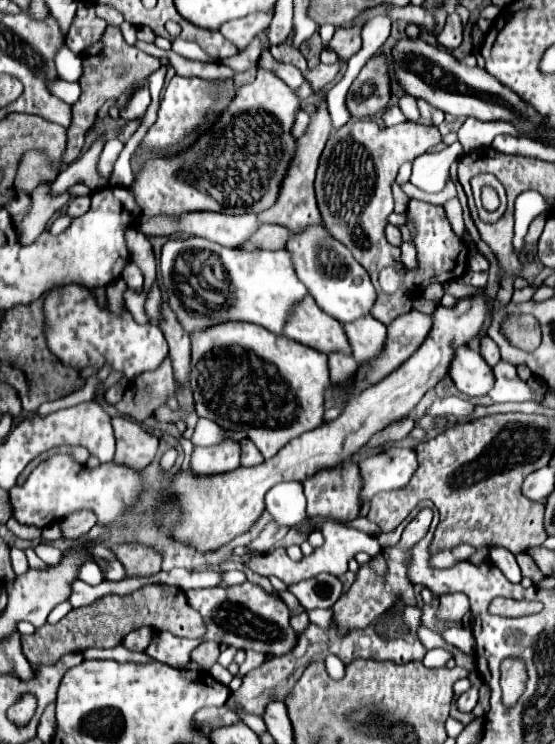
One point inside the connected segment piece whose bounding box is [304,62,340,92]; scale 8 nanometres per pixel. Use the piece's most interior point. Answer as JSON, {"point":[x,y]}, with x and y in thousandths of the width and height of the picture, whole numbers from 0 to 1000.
{"point":[578,101]}

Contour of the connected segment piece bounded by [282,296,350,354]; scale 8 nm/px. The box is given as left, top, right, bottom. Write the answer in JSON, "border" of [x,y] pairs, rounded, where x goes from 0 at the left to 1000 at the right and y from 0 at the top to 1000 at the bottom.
{"border":[[[551,398],[544,401],[530,417],[523,419],[523,427],[512,435],[508,449],[519,454],[544,460],[573,473],[623,473],[631,476],[631,465],[623,460],[620,438],[598,427],[595,422],[580,419],[566,401]]]}

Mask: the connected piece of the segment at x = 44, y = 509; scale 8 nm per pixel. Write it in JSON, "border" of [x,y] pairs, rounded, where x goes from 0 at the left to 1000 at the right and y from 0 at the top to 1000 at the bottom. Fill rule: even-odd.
{"border":[[[105,610],[83,621],[72,621],[40,653],[18,656],[22,696],[43,707],[83,710],[90,702],[105,702],[137,685],[162,683],[180,696],[180,702],[202,702],[223,688],[227,680],[245,672],[252,656],[256,642],[245,632],[213,626],[205,621],[162,632],[148,629],[126,613]]]}

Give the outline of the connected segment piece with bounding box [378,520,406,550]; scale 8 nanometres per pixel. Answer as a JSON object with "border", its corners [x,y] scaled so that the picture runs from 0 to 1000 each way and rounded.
{"border":[[[728,699],[714,712],[699,715],[699,718],[685,718],[685,720],[681,720],[681,728],[685,728],[688,739],[695,739],[695,737],[703,737],[703,734],[714,734],[714,728],[721,728],[721,720],[724,720],[728,710],[732,710],[732,699]]]}

